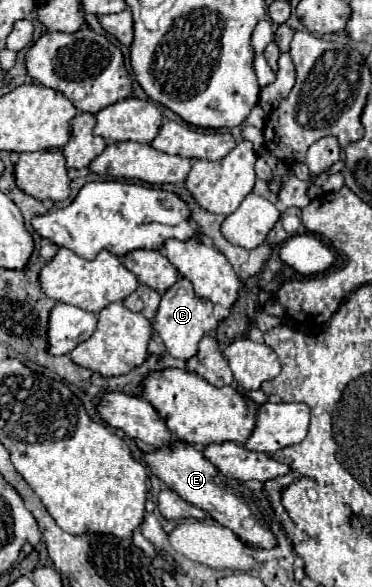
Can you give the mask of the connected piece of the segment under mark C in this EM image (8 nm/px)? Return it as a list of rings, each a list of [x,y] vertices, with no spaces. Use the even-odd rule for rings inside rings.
[[[180,279],[172,289],[168,289],[164,295],[162,295],[162,301],[160,301],[160,309],[156,313],[156,319],[154,319],[154,329],[160,333],[168,353],[176,359],[184,359],[188,361],[190,357],[198,355],[198,343],[200,339],[218,327],[218,321],[216,317],[212,315],[212,303],[210,301],[204,301],[202,297],[198,297],[192,289],[192,283],[188,279]]]

